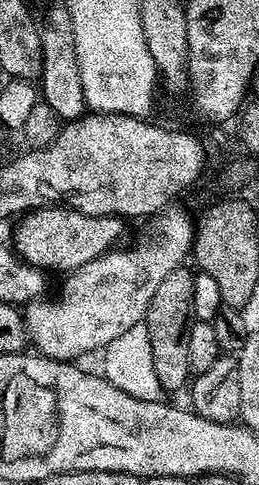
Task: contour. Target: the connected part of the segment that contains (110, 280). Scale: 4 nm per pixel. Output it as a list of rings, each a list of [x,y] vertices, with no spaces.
[[[178,206],[167,207],[153,217],[154,237],[151,240],[146,240],[143,244],[134,244],[123,252],[108,251],[100,258],[77,268],[72,276],[74,281],[71,282],[66,296],[60,297],[59,300],[39,298],[25,305],[26,335],[29,343],[38,347],[35,349],[41,355],[53,360],[74,362],[85,352],[105,349],[106,344],[112,342],[112,338],[120,338],[124,330],[129,330],[132,326],[145,321],[148,302],[152,302],[152,294],[156,294],[156,286],[160,286],[160,282],[164,282],[164,278],[168,278],[168,274],[172,274],[172,270],[185,261],[182,260],[185,256],[187,259],[191,255],[194,246],[195,221],[192,216],[190,220],[188,213],[174,207]]]

